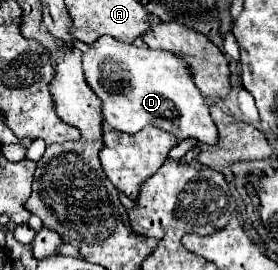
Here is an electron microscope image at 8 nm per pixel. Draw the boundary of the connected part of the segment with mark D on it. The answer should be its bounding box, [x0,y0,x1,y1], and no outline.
[84,36,218,144]

